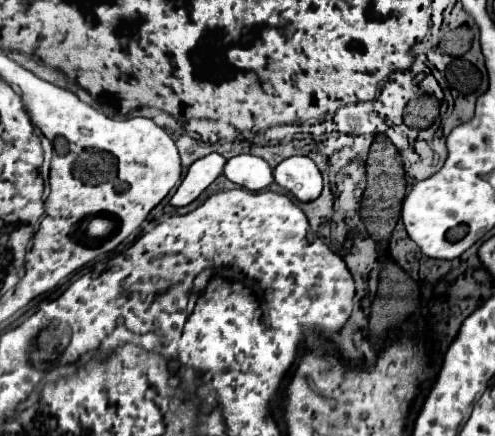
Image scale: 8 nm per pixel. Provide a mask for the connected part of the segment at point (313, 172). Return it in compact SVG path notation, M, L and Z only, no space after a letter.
M291 156L273 170L275 182L301 202L311 202L321 194L323 180L315 162L307 156Z

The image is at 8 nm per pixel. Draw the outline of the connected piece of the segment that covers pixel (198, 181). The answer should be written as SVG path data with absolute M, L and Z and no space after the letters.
M207 154L199 160L195 160L189 170L187 170L187 176L183 178L181 186L177 188L177 192L171 196L171 206L175 208L181 208L181 206L187 206L191 204L221 172L223 172L223 166L225 166L225 158L221 154Z

